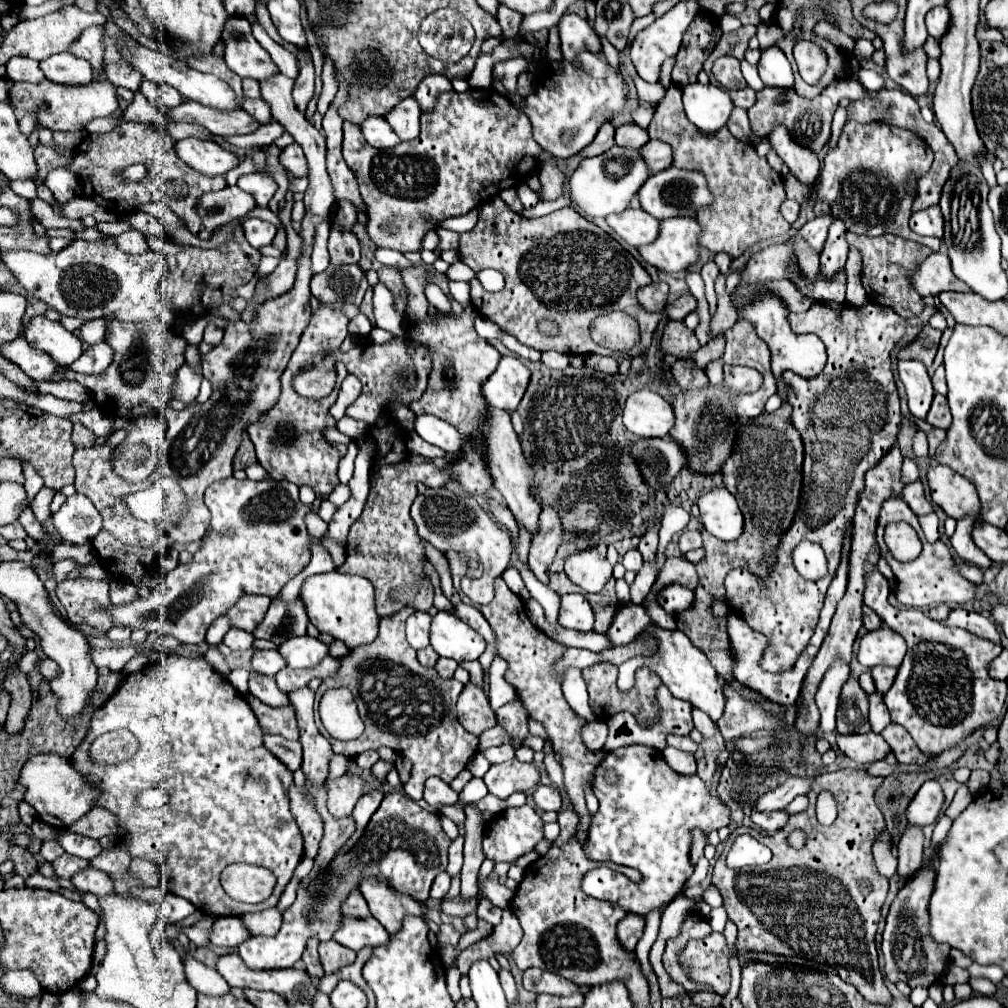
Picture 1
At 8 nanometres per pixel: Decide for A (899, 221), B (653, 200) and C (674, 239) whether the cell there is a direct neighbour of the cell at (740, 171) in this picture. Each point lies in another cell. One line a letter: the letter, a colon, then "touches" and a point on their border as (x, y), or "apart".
A: touches (784, 188)
B: touches (705, 181)
C: touches (700, 232)

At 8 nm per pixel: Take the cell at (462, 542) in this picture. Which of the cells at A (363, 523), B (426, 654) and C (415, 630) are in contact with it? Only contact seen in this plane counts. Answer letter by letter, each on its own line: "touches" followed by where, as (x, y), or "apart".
A: touches (414, 521)
B: apart
C: apart

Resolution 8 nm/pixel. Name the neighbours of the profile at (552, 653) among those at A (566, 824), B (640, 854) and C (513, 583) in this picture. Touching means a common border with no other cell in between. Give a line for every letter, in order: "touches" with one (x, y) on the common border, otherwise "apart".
A: touches (578, 823)
B: touches (597, 767)
C: touches (511, 589)

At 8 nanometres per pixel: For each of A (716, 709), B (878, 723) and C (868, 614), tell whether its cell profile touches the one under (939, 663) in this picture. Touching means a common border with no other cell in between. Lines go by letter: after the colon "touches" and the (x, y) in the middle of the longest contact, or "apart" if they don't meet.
A: apart
B: touches (887, 708)
C: touches (875, 612)

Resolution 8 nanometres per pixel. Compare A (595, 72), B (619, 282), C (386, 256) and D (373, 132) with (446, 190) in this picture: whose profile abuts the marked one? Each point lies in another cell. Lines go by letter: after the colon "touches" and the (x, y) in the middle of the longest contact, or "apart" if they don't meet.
A: touches (530, 129)
B: touches (488, 200)
C: touches (391, 249)
D: touches (372, 145)

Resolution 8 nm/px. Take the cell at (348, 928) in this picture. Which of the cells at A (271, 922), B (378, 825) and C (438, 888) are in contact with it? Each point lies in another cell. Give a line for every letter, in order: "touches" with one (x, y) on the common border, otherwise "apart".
A: apart
B: touches (338, 927)
C: apart

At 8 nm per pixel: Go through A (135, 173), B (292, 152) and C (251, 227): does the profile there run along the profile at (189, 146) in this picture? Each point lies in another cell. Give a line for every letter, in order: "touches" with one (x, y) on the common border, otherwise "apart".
A: apart
B: apart
C: apart

